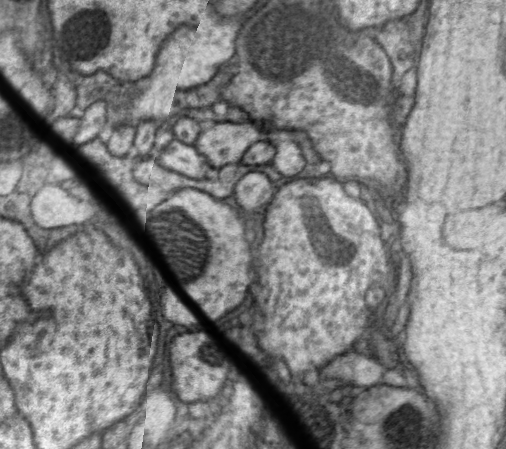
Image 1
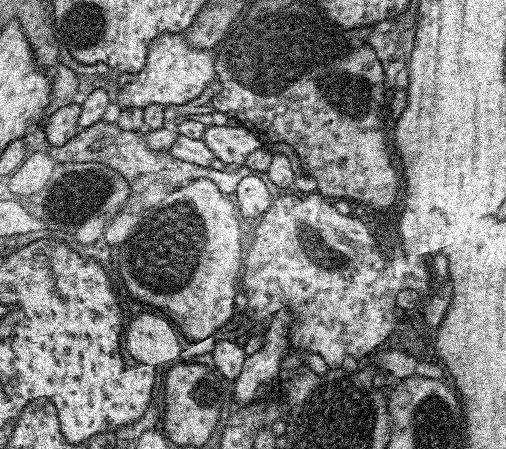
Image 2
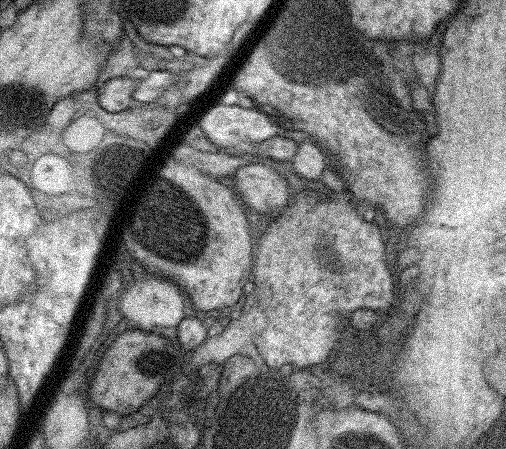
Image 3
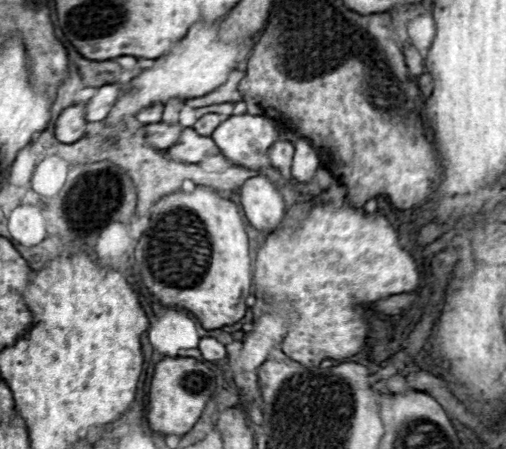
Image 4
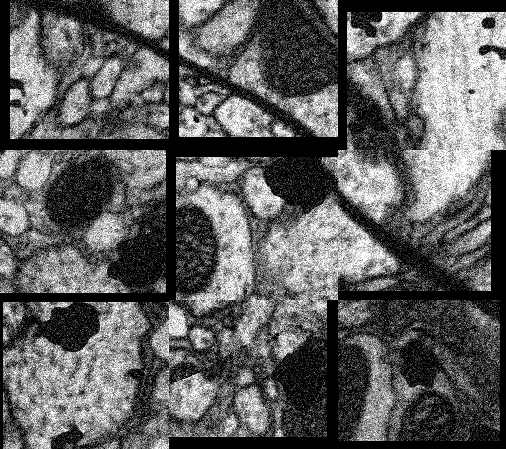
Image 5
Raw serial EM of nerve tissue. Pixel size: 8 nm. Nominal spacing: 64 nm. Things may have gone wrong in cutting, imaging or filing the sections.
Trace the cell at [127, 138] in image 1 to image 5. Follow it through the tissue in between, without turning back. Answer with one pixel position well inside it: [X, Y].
[154, 96]

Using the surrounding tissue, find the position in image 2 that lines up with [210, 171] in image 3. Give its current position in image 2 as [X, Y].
[220, 189]

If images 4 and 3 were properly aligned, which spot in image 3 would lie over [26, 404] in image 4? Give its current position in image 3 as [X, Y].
[20, 377]

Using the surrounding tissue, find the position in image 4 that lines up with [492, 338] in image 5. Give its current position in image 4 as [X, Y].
[478, 370]

